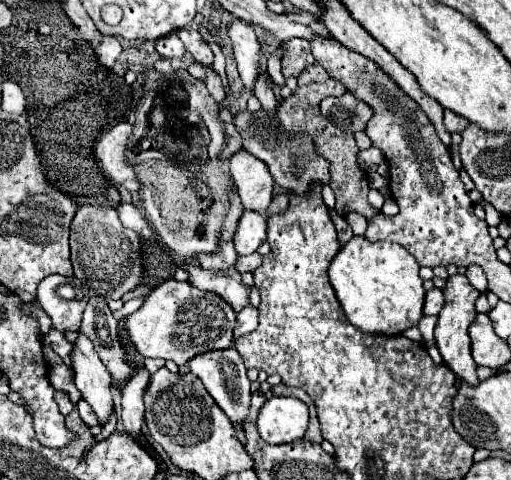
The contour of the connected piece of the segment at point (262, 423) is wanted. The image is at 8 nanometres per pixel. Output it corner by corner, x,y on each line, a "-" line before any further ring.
271,397
257,415
257,431
271,445
303,439
309,425
309,409
295,397

